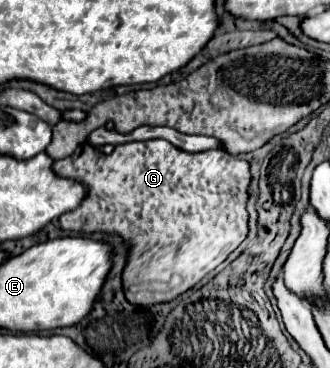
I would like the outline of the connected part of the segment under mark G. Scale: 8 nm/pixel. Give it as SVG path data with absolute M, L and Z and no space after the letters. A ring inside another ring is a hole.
M166 139L130 141L116 145L110 155L104 155L90 145L80 145L74 155L54 161L52 171L58 177L80 181L86 187L86 201L78 209L58 217L58 225L72 233L108 233L122 237L128 245L128 259L122 271L122 289L128 303L138 307L150 307L156 303L168 303L194 287L212 269L216 269L244 239L248 233L248 163L222 149L210 149L202 153L186 153L176 149Z

